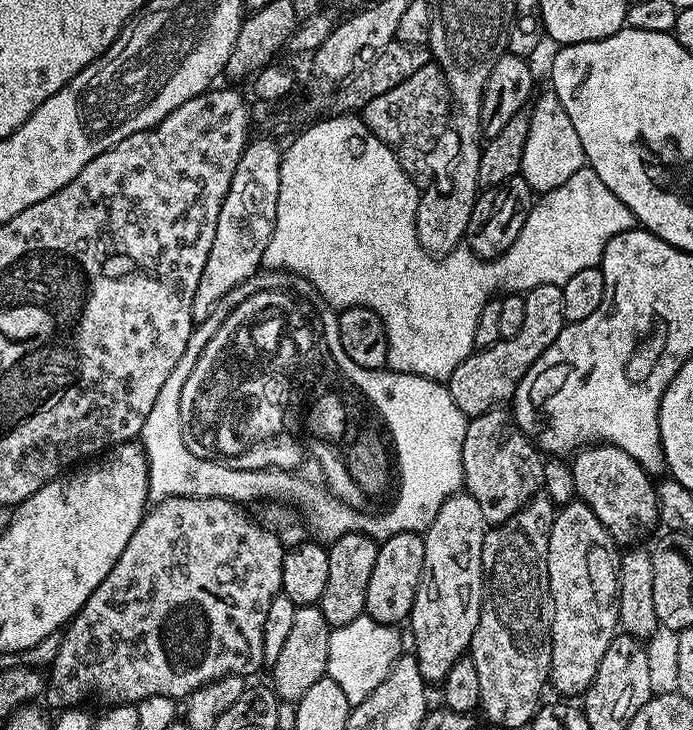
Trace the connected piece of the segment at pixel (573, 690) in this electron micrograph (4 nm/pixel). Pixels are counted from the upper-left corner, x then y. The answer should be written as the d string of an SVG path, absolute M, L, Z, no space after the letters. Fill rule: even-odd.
M582 502L563 505L554 518L548 547L548 589L552 595L554 610L550 684L564 695L561 697L576 698L587 692L590 682L594 682L594 674L598 674L598 662L602 662L606 646L610 646L612 639L618 635L620 615L616 605L617 567L618 545L612 541L606 526L598 522L594 510L590 510L590 506Z

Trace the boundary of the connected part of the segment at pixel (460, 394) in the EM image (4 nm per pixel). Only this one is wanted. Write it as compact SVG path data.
M561 285L534 286L524 296L522 330L518 330L514 338L502 338L494 346L473 351L460 363L458 370L450 374L446 387L450 398L454 398L454 406L458 406L464 416L471 418L507 405L515 397L526 370L530 370L530 366L534 366L540 355L555 342L558 334L562 334L565 323Z

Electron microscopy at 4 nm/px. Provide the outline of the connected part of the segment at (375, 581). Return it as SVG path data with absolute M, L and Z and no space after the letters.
M399 532L378 547L378 558L370 574L370 586L366 586L364 611L383 624L400 626L412 614L414 598L424 573L424 537L419 532Z

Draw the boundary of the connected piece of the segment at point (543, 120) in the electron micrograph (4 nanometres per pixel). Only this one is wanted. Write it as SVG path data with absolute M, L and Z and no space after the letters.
M546 90L540 98L533 103L534 108L530 110L530 124L520 175L524 181L531 186L533 193L543 194L550 190L557 189L565 184L566 179L585 167L586 158L575 133L574 124L570 116L557 98L554 91Z

